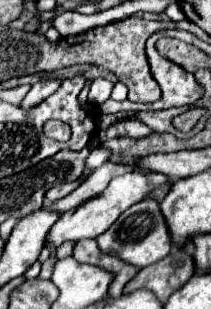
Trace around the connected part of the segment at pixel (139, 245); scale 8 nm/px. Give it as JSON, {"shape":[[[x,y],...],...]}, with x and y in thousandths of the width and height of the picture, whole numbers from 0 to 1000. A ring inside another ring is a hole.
{"shape":[[[692,641],[654,660],[635,660],[626,673],[607,673],[588,693],[569,693],[569,706],[483,757],[455,770],[464,796],[483,803],[483,816],[502,822],[550,822],[559,835],[626,848],[664,867],[730,854],[749,841],[768,841],[777,828],[796,828],[796,816],[815,809],[815,770],[796,757],[796,731],[787,712],[768,699],[758,680],[758,654],[739,641]]]}

